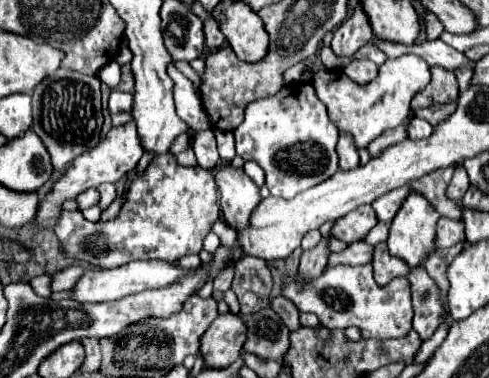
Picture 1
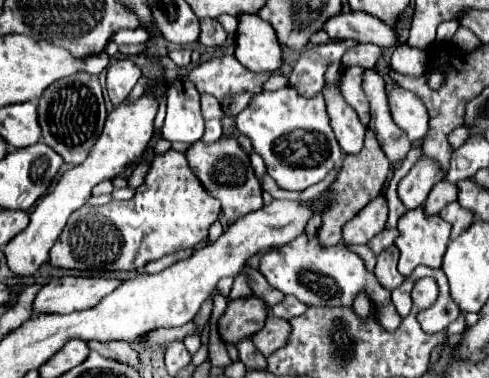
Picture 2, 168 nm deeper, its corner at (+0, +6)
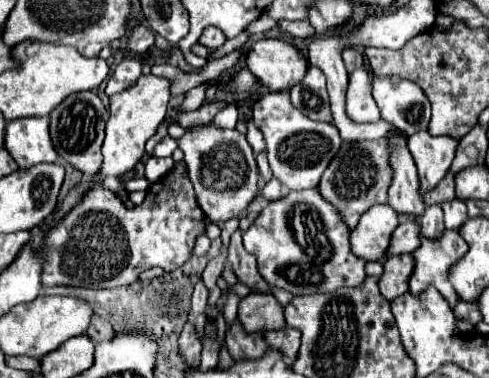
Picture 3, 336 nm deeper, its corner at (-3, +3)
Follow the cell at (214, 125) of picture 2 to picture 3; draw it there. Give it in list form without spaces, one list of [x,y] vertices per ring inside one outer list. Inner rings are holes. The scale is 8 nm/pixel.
[[[235,105],[225,107],[223,111],[219,111],[215,115],[215,121],[213,123],[217,127],[223,127],[223,129],[235,129],[235,125],[237,125],[237,107]]]

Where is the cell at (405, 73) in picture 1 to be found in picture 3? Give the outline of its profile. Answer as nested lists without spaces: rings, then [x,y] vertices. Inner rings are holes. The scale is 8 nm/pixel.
[[[364,67],[356,69],[349,75],[347,115],[355,123],[373,123],[381,118],[379,108],[372,97],[371,89],[372,80]]]

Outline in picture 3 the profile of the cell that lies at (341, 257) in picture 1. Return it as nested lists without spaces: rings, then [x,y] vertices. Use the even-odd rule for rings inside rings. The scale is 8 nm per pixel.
[[[401,221],[399,227],[391,235],[391,245],[387,247],[387,257],[399,255],[399,253],[413,253],[415,247],[419,247],[419,223]]]

